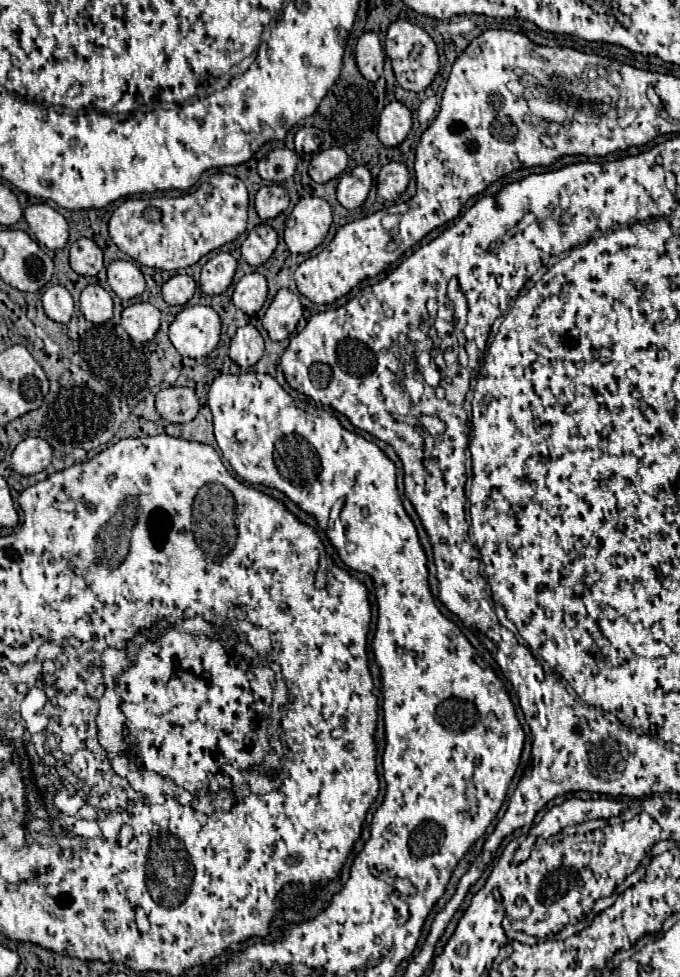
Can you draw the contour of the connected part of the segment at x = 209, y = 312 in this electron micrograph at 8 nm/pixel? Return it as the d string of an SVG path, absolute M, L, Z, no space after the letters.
M184 307L170 325L170 341L180 355L200 359L216 349L220 341L220 317L212 307Z

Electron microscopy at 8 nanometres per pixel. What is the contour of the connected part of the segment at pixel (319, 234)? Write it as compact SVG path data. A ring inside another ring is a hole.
M304 197L292 209L290 221L292 225L284 229L290 253L310 253L324 241L332 225L332 209L320 197Z

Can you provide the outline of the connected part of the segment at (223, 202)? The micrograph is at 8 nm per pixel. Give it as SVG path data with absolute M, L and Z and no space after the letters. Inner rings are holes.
M216 173L196 189L194 199L190 201L182 199L172 205L172 197L126 199L120 207L114 209L108 223L108 233L112 243L124 253L128 253L140 265L172 271L172 269L186 269L198 263L210 251L234 241L246 231L246 223L248 223L246 185L234 175ZM146 209L152 209L150 211L152 221L146 219L144 213ZM172 217L176 227L180 229L178 233L172 233Z

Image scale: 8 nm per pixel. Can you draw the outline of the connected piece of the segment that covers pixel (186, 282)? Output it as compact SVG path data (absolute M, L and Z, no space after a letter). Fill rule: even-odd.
M174 275L162 285L162 299L168 305L184 305L192 299L196 291L196 281L190 275Z

